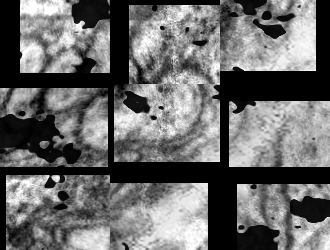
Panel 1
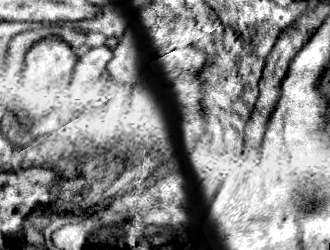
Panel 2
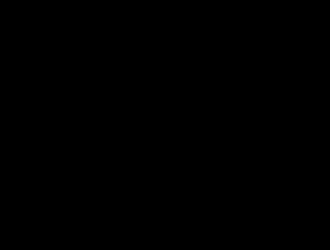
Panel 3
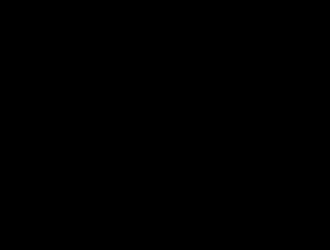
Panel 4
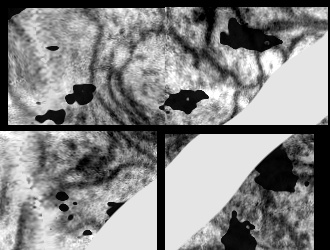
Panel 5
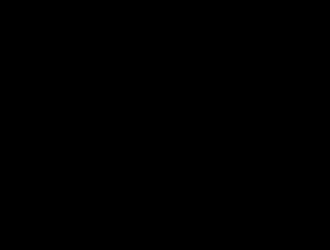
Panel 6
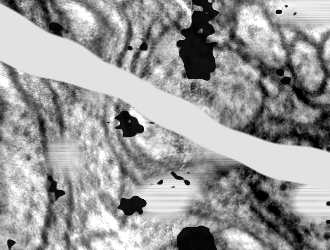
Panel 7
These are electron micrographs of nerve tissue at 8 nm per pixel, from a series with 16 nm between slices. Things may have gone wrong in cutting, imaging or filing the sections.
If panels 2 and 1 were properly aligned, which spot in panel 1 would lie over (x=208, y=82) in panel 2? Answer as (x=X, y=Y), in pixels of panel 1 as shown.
(x=224, y=46)

